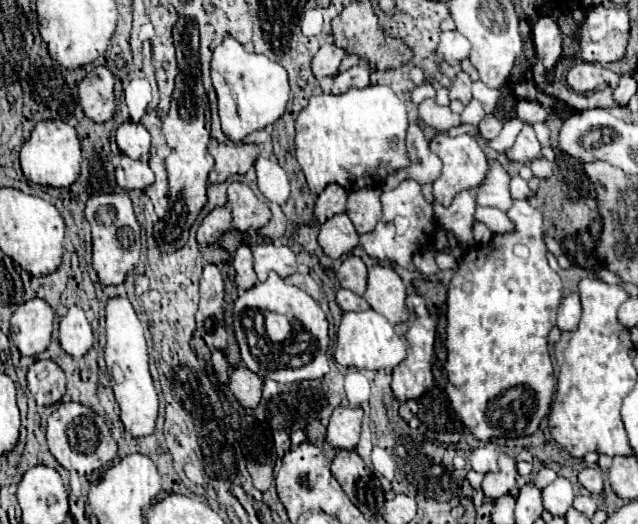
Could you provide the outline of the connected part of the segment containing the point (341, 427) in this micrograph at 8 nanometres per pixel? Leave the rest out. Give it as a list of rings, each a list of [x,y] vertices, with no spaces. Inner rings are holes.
[[[336,408],[328,424],[326,442],[332,448],[354,450],[360,442],[362,418],[364,418],[362,408]]]

